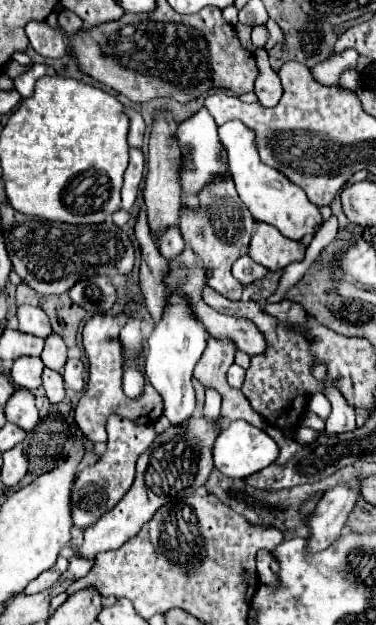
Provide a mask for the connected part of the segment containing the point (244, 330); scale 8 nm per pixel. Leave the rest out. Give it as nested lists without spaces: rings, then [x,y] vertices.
[[[193,300],[193,310],[201,318],[203,326],[207,328],[207,334],[231,338],[237,344],[237,348],[249,356],[265,352],[267,348],[265,336],[251,320],[219,314],[213,308],[205,306],[203,300]]]

